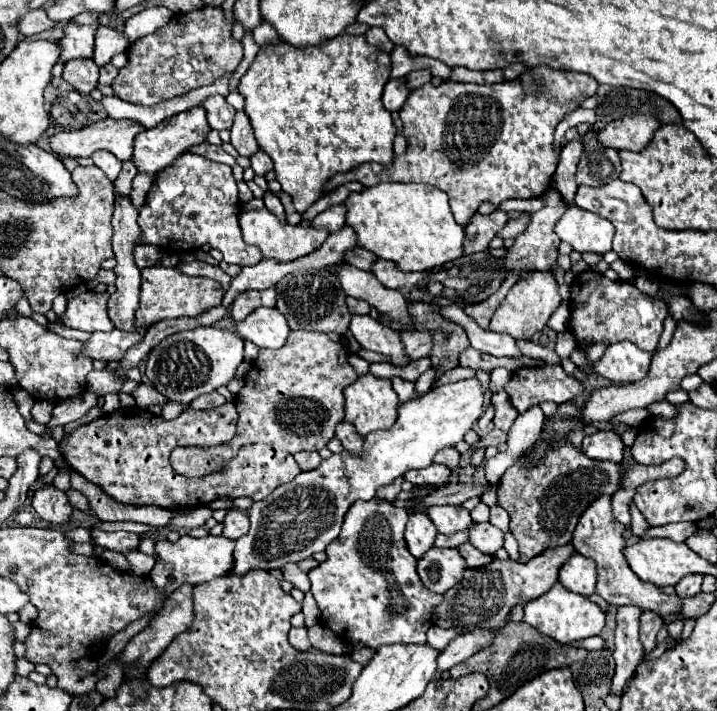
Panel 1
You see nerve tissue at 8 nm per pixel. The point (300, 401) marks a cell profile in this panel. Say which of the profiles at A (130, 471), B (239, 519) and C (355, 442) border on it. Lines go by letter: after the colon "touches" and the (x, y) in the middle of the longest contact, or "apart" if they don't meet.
A: touches (236, 408)
B: apart
C: touches (336, 426)

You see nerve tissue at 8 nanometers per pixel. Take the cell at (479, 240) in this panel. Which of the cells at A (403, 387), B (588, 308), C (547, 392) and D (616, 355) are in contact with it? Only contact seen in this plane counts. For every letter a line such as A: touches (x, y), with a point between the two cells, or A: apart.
A: apart
B: apart
C: apart
D: apart

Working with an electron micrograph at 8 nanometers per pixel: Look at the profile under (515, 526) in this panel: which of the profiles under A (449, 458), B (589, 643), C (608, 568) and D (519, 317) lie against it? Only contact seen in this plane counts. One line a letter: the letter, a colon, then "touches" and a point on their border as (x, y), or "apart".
A: apart
B: apart
C: touches (584, 510)
D: apart

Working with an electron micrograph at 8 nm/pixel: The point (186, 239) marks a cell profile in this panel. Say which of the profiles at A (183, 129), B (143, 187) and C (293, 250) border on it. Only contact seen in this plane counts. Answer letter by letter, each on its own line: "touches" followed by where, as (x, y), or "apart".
A: touches (171, 163)
B: touches (147, 193)
C: touches (245, 239)

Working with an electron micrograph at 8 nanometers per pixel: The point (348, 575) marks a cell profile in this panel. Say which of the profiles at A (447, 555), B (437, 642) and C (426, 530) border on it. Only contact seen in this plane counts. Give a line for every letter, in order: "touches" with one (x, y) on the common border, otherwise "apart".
A: touches (424, 584)
B: touches (426, 632)
C: touches (405, 541)

